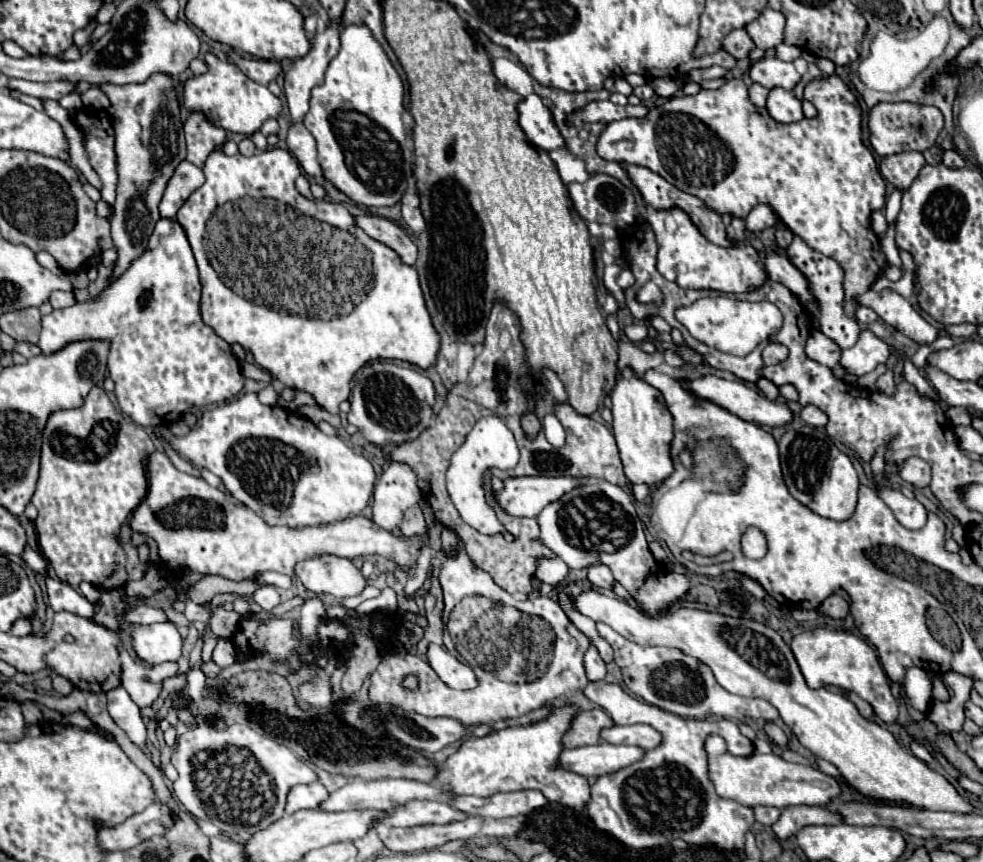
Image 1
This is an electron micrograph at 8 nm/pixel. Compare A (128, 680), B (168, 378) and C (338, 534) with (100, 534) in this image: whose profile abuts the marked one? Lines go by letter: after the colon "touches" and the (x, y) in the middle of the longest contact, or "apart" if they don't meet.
A: apart
B: touches (128, 415)
C: touches (146, 484)

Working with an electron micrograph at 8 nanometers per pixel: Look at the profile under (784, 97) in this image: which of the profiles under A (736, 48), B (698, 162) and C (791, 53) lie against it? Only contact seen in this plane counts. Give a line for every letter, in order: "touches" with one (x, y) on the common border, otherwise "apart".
A: apart
B: touches (778, 121)
C: apart

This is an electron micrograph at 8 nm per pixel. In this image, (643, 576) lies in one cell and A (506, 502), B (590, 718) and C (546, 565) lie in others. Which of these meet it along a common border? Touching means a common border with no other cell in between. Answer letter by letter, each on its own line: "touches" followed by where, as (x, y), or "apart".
A: touches (560, 497)
B: apart
C: touches (564, 562)

